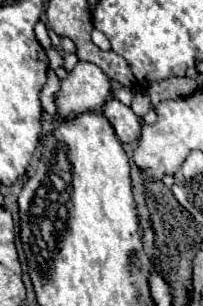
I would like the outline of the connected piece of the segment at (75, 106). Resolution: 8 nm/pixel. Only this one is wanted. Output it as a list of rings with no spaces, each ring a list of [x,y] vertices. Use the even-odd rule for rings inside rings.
[[[78,62],[78,66],[62,80],[62,90],[58,92],[58,108],[62,116],[82,114],[88,110],[102,110],[112,86],[108,76],[90,62]]]

